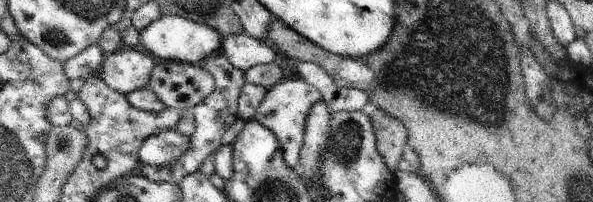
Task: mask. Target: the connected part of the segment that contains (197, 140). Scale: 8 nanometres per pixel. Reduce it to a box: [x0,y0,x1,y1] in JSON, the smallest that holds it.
[137,53,245,184]

